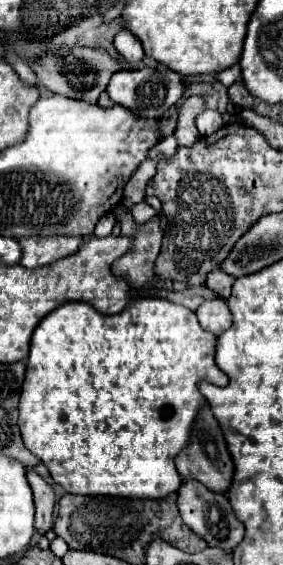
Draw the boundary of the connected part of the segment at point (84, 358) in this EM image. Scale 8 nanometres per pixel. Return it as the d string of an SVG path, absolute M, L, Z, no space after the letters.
M139 298L131 302L125 310L113 316L103 316L99 314L93 306L83 304L83 302L69 302L59 306L57 310L49 312L37 330L33 332L31 338L31 352L27 360L27 374L21 390L21 400L19 400L19 430L23 436L25 446L29 448L31 454L35 454L49 470L51 478L65 488L65 492L73 494L85 494L85 496L125 496L125 498L155 498L161 500L173 492L179 490L183 484L181 478L177 478L175 470L175 458L185 446L189 446L191 438L191 426L197 418L197 414L207 406L207 400L199 392L197 384L201 380L207 380L211 384L227 386L229 378L225 372L221 372L215 364L215 334L209 334L203 330L197 322L195 312L187 310L185 306L171 304L169 300L163 298Z

